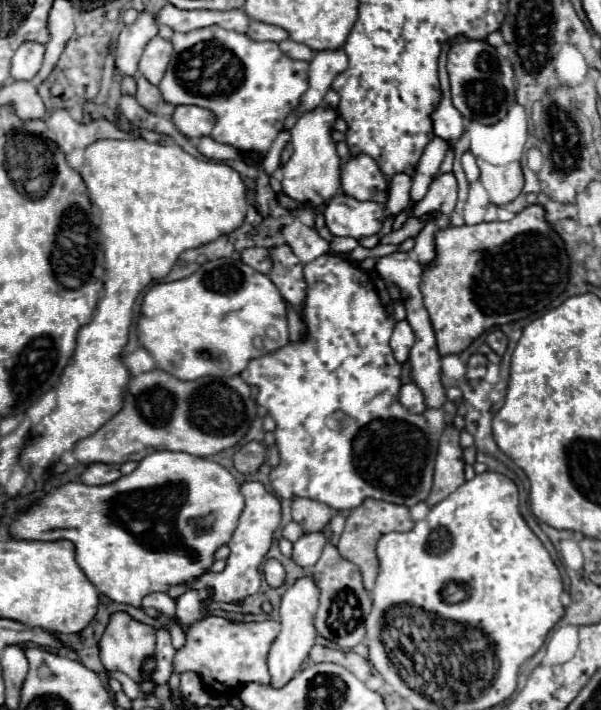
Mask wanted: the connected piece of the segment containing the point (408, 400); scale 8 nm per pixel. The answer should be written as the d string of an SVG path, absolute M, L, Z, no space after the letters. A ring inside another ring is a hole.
M411 381L401 387L401 391L399 391L399 403L407 411L411 411L411 413L423 413L427 409L421 389L415 383L411 383Z

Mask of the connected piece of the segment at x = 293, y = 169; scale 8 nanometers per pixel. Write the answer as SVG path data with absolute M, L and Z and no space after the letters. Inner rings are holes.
M315 109L309 113L303 113L295 127L291 129L291 143L293 143L293 155L283 165L283 193L291 197L293 201L301 203L303 207L319 207L325 205L339 189L341 185L341 163L335 151L335 143L331 141L331 129L333 121L337 117L337 111L333 109Z

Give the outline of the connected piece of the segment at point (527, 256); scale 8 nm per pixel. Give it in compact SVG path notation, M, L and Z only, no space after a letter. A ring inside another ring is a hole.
M531 205L517 213L511 221L479 223L463 227L445 227L435 233L435 259L423 267L421 295L423 305L431 317L431 325L437 337L439 353L453 355L467 349L473 339L483 331L505 325L523 317L543 313L557 295L563 293L569 281L569 257L561 237L545 221L545 211L539 205Z

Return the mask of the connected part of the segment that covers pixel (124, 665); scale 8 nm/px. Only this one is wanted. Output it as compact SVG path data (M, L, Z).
M123 611L111 615L109 625L99 639L99 657L107 671L121 671L139 683L143 679L141 661L153 653L155 653L155 629L151 625L135 621L129 613Z

